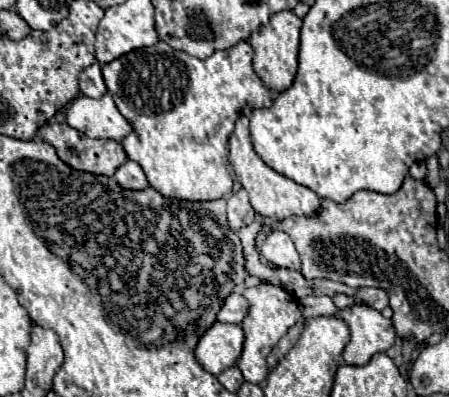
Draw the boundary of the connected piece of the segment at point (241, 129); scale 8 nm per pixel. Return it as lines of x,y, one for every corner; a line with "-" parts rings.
240,115
236,127
230,135
228,147
230,147
232,169
238,177
238,181
242,183
242,187
248,191
250,205
254,207
254,211
258,215
262,215
270,221
282,221
282,219
292,217
292,215
312,215
312,211
316,211
316,207
320,207
320,197
312,189
308,189
304,185
298,185
292,179
276,173
274,169
270,169
256,155
256,151
252,149
252,141
250,141
250,133
248,133
248,117
246,115

